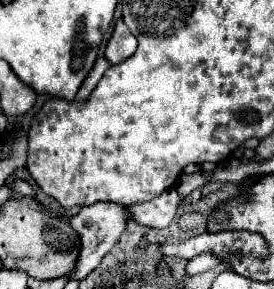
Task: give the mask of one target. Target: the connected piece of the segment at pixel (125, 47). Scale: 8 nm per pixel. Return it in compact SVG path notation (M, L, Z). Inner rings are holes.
M117 21L115 31L109 39L109 45L105 49L105 57L111 65L123 63L125 59L129 59L137 49L137 39L131 35L131 31L125 27L123 21Z

